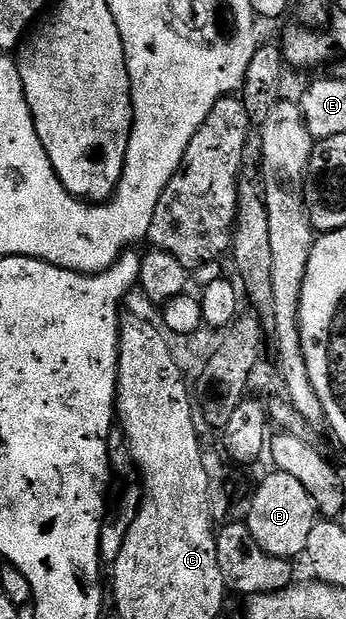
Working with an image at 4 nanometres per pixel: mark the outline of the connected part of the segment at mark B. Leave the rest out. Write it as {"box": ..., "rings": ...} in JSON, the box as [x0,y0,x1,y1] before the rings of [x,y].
{"box":[247,471,318,559],"rings":[[[269,471],[258,483],[257,490],[249,501],[247,524],[253,543],[261,547],[267,555],[296,559],[295,557],[300,558],[304,554],[307,535],[311,535],[311,527],[318,517],[311,495],[307,495],[299,479],[286,473]]]}

